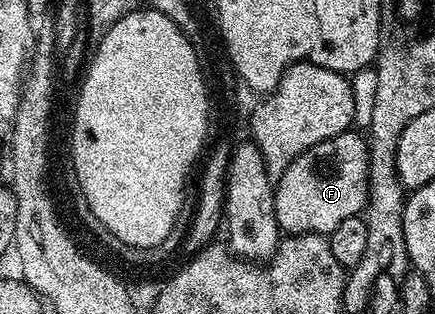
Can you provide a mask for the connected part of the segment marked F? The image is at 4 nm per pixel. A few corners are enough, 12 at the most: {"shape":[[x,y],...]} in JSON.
{"shape":[[368,138],[322,141],[274,186],[284,234],[330,235],[366,210]]}

